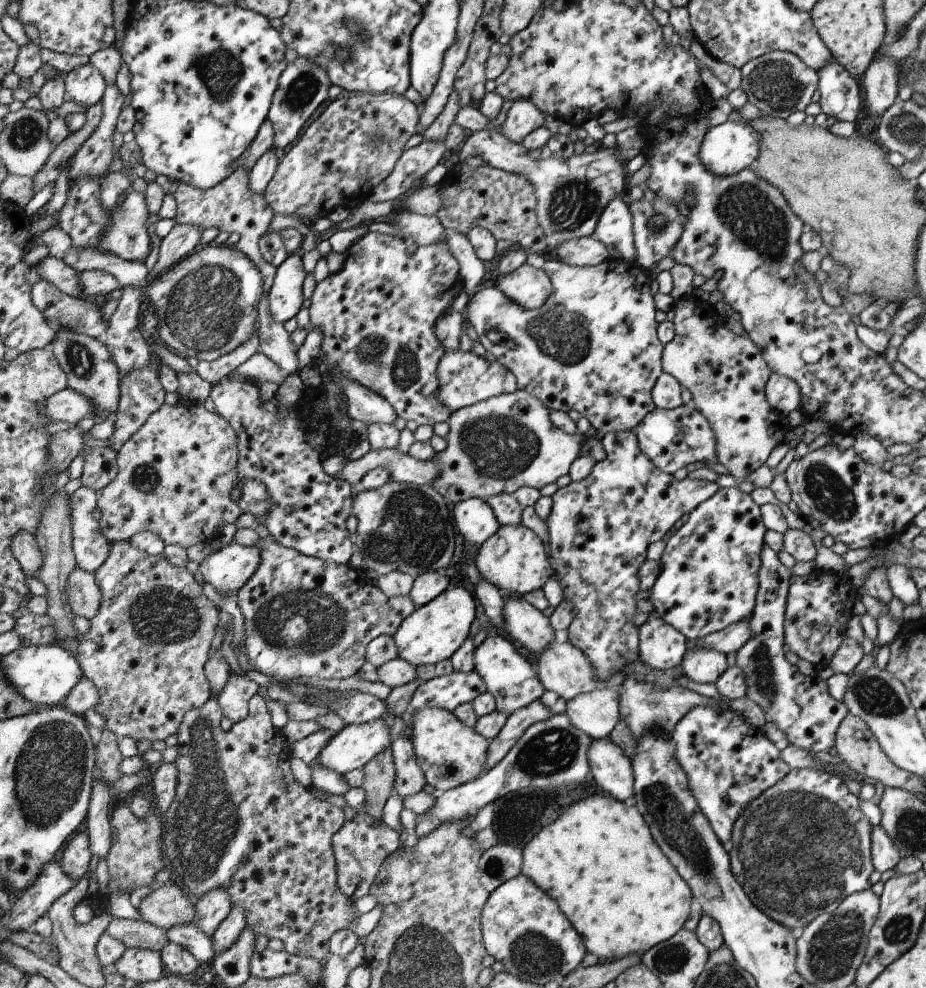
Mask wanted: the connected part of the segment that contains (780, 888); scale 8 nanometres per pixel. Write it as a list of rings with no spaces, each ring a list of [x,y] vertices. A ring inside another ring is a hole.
[[[815,768],[792,769],[782,780],[776,782],[775,786],[766,790],[756,800],[752,800],[749,806],[746,806],[746,809],[742,812],[739,821],[734,824],[732,850],[728,852],[728,856],[730,856],[730,870],[754,906],[762,910],[772,920],[780,922],[782,926],[799,932],[808,926],[812,920],[815,920],[819,914],[824,914],[824,912],[834,913],[836,908],[850,894],[871,888],[870,875],[875,871],[871,856],[872,832],[873,826],[868,822],[868,818],[862,814],[858,797],[848,790],[846,784],[838,776],[828,774],[828,772],[820,772]]]

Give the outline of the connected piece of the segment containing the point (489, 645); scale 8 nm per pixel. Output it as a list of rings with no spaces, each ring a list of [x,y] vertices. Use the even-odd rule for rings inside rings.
[[[493,632],[476,650],[474,654],[475,672],[484,680],[484,686],[495,699],[495,707],[499,712],[509,716],[516,710],[524,708],[545,693],[534,668],[532,658],[509,639],[503,632]]]

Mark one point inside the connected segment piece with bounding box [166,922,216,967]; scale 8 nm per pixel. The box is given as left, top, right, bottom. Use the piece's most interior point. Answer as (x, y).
(190, 937)

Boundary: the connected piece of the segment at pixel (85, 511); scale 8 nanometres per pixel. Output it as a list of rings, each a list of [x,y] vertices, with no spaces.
[[[82,486],[71,496],[73,552],[77,568],[96,573],[110,557],[112,544],[103,534],[97,517],[99,493]]]

